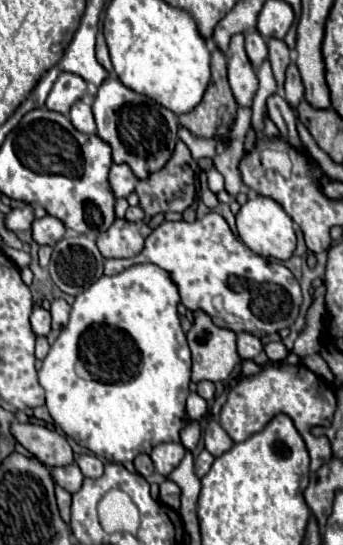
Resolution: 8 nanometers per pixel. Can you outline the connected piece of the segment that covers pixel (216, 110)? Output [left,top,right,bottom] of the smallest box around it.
[179,47,237,139]

